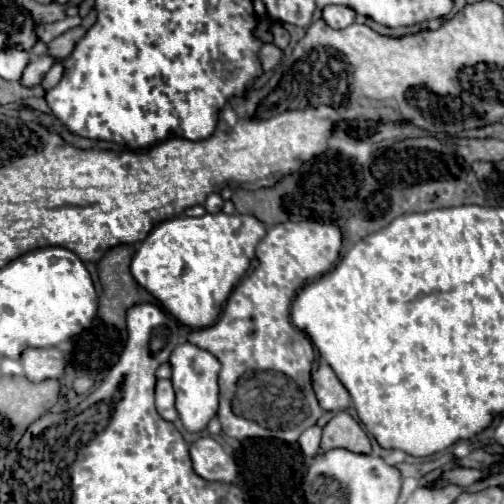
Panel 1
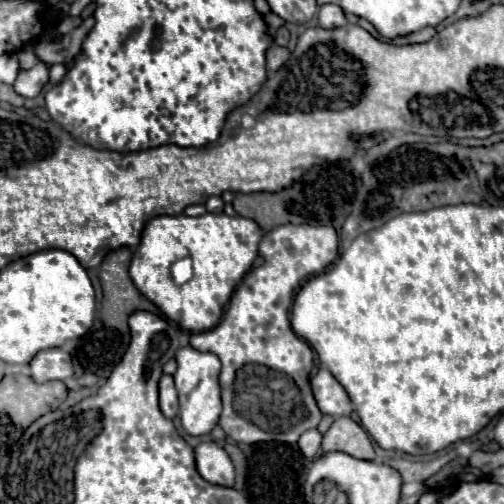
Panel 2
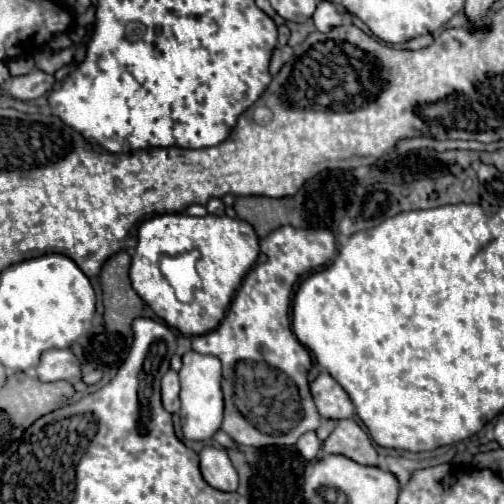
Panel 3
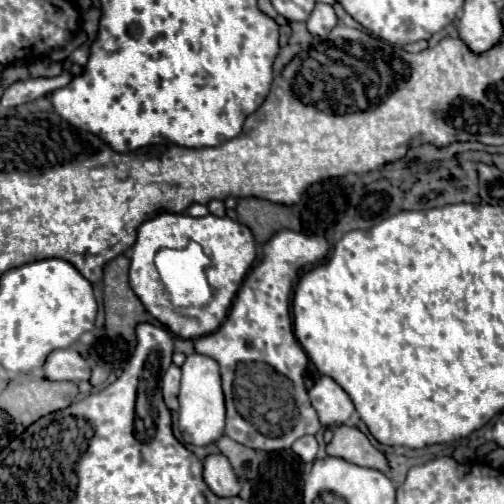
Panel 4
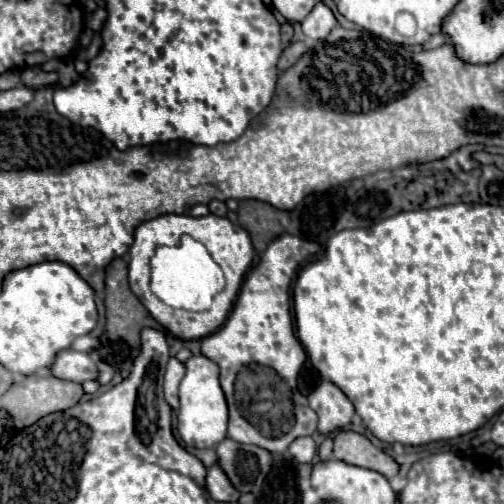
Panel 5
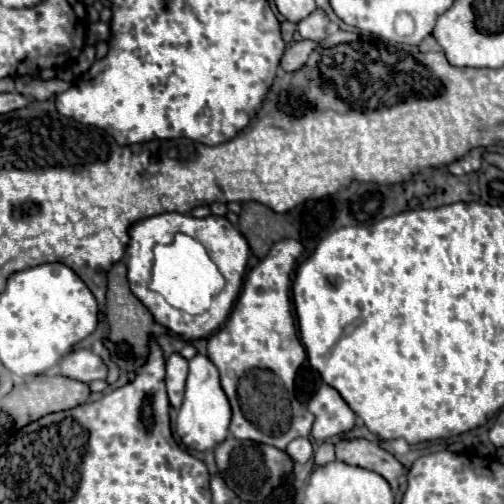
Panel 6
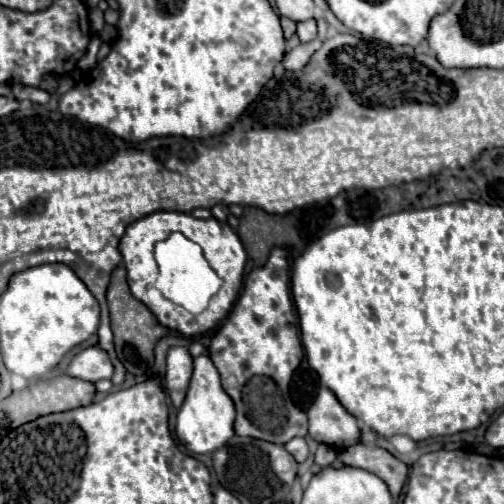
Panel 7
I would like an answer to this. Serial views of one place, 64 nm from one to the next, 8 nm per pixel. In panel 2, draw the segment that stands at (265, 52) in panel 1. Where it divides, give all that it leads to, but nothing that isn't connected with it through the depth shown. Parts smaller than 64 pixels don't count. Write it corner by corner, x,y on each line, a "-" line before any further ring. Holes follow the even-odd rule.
272,44
272,46
266,50
266,70
268,70
268,72
276,72
276,70
288,60
288,56
290,56
290,52
288,52
286,48

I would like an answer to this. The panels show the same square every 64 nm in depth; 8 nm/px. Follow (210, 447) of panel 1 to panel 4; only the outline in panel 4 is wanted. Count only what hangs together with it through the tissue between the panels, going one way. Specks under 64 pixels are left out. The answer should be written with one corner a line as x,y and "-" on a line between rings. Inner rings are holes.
208,454
204,460
204,482
218,496
236,496
240,492
240,480
232,472
232,464
224,454

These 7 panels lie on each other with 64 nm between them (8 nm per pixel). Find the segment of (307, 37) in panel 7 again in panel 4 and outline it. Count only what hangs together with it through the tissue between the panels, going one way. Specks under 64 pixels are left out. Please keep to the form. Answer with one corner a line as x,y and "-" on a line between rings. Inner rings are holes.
318,2
308,18
308,30
316,36
326,36
338,24
338,16
330,4

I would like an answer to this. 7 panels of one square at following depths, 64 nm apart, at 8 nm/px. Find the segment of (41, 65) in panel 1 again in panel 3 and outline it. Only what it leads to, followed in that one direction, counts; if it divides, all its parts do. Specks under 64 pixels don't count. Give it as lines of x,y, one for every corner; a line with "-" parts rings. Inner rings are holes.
32,70
30,74
14,76
8,82
8,92
16,100
34,100
34,98
40,98
42,94
46,94
54,86
54,82
56,82
54,76
40,72
40,70

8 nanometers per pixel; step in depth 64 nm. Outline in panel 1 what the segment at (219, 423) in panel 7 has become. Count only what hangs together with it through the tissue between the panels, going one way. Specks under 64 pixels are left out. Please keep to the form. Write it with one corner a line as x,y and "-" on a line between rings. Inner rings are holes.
184,342
174,348
170,356
172,366
172,384
176,392
176,410
180,414
180,420
186,430
200,432
206,428
210,418
218,410
218,374
220,374
220,362
206,350

